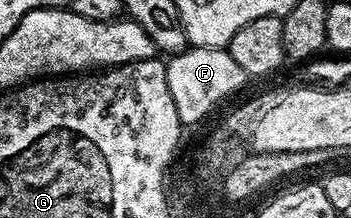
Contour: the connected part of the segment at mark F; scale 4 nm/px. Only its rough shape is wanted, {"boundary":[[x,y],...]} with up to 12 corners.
{"boundary":[[226,48],[165,61],[183,125],[198,124],[248,77]]}

